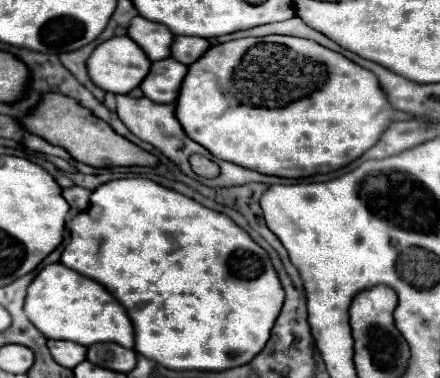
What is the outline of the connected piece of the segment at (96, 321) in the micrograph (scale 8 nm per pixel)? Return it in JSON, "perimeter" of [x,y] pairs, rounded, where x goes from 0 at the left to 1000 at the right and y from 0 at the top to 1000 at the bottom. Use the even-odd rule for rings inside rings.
{"perimeter":[[[141,696],[105,701],[64,759],[55,796],[55,828],[100,881],[105,897],[150,897],[173,902],[191,918],[214,907],[255,902],[282,913],[286,923],[305,918],[300,854],[282,812],[218,743],[145,706]]]}

